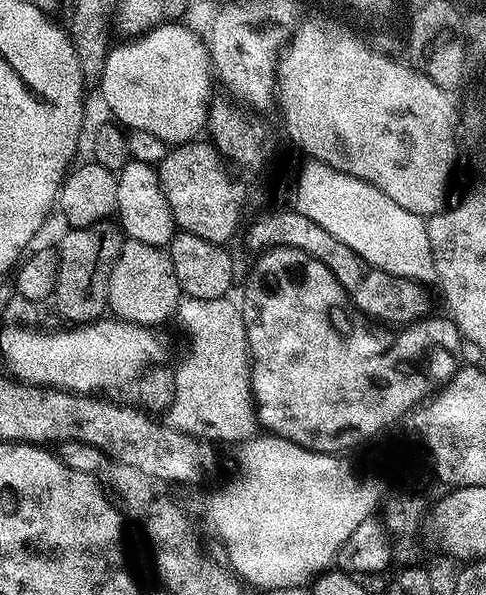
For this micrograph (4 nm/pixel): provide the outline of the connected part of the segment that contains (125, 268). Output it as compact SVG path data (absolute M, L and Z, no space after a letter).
M125 240L122 251L114 263L114 271L110 271L108 284L108 309L119 320L128 321L131 325L157 327L168 316L175 314L180 308L182 290L178 283L178 275L174 275L174 263L170 259L167 248L150 243L138 243Z

